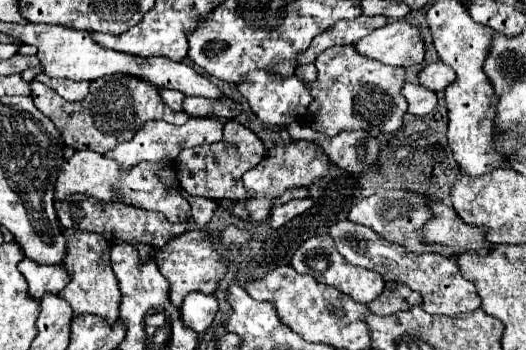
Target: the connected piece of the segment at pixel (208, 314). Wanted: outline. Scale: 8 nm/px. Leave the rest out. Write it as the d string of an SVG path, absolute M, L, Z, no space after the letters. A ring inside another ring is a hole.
M190 292L184 298L182 306L180 306L180 318L182 318L186 328L190 328L190 330L200 334L212 324L214 316L216 316L216 310L218 310L216 296Z

